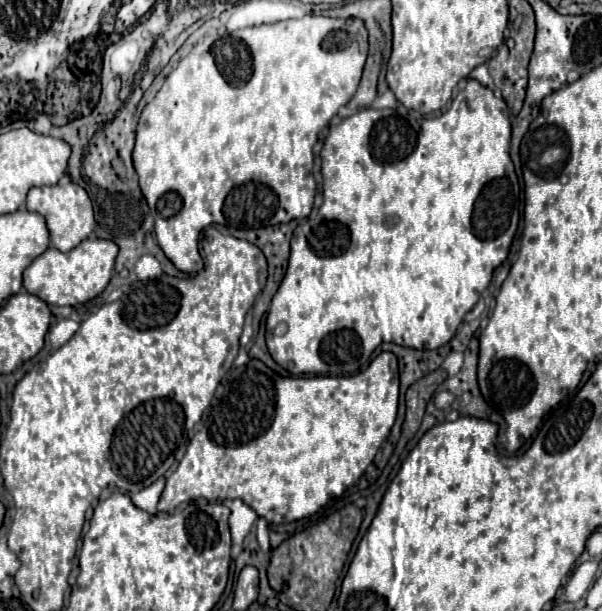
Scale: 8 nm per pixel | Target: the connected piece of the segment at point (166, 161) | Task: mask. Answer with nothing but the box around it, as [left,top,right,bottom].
[133,16,367,274]

